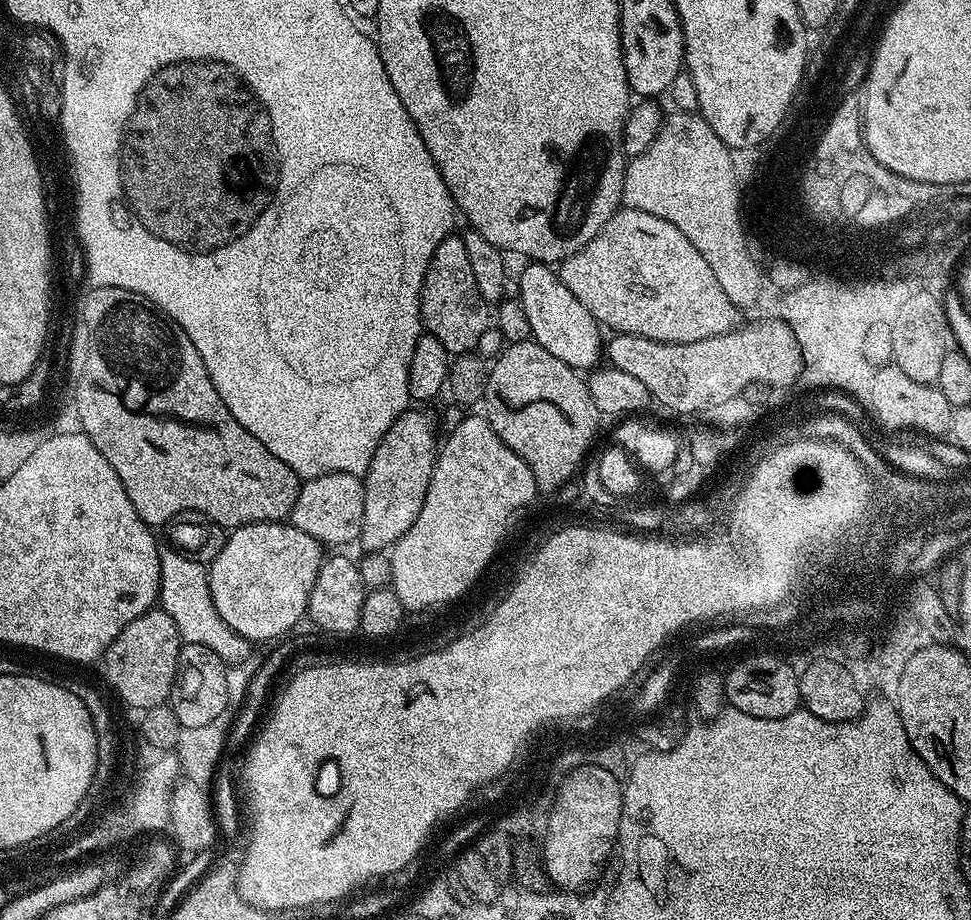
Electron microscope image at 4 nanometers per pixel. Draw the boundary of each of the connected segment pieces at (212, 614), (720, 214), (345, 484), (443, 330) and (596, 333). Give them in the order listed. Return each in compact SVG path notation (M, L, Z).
M171 546L160 548L158 604L166 614L170 614L183 643L202 645L208 647L209 650L214 650L214 654L218 654L218 658L222 658L224 664L231 666L244 658L244 653L250 654L254 651L250 641L239 636L234 630L230 630L226 622L222 622L222 614L218 614L214 606L214 598L210 594L208 568L186 558Z
M673 111L665 119L658 138L650 142L649 148L627 161L623 203L634 210L666 218L666 222L678 226L686 238L691 237L694 250L706 258L710 270L714 270L714 278L718 278L726 293L726 298L730 298L730 302L734 302L737 308L748 310L748 301L755 300L760 281L757 280L756 268L753 268L752 260L741 241L740 226L737 224L736 188L733 187L732 168L729 168L728 156L725 156L722 144L722 138L710 130L703 116L696 112Z
M322 474L313 480L304 480L294 502L290 523L325 546L359 541L363 520L363 488L363 479L350 474Z
M449 234L438 244L438 250L434 250L430 258L430 266L426 270L426 278L420 295L420 319L427 335L438 338L438 342L442 342L442 346L449 354L468 354L476 350L480 339L484 336L484 331L490 328L490 308L479 294L474 272L470 268L470 257L459 235Z
M539 262L525 263L520 272L520 293L518 299L526 310L526 318L530 318L531 339L541 344L554 358L562 358L566 366L577 370L592 370L602 360L602 340L600 344L601 325L596 319L566 290L559 275L549 265Z

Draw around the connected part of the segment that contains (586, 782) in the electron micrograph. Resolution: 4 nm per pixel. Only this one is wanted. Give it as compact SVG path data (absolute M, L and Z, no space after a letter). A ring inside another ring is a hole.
M584 768L584 772L576 772L572 780L564 783L556 816L552 816L552 829L548 831L548 866L554 870L555 884L581 888L590 882L610 851L619 816L620 792L608 772Z

